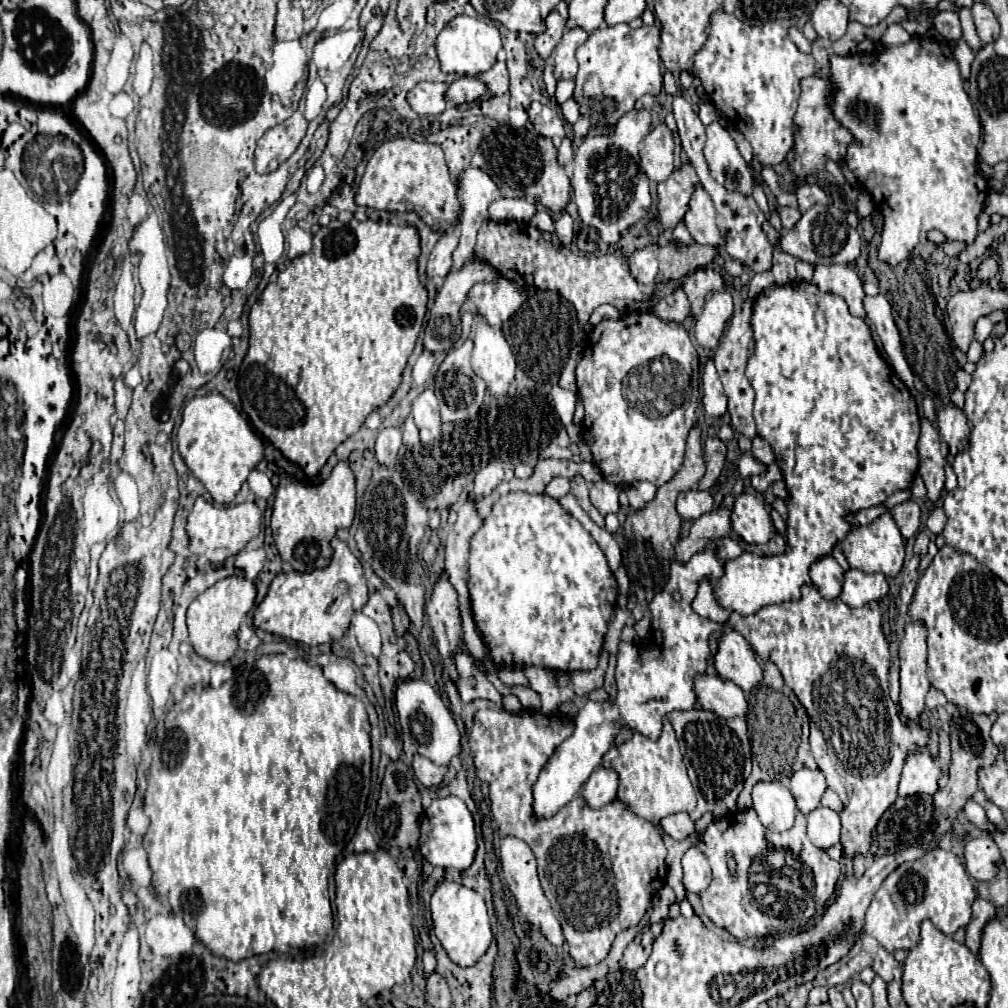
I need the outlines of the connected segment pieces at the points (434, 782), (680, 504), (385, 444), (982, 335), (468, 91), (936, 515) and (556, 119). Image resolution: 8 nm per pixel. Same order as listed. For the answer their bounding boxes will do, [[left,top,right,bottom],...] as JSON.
[[413,754,445,788],[677,490,715,520],[375,428,401,466],[975,316,993,342],[445,76,487,104],[927,506,947,534],[527,102,565,138]]

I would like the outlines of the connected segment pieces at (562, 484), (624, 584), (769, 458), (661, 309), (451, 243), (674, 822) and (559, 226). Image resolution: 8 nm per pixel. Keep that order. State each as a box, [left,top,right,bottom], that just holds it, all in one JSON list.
[[545,478,571,500],[614,566,631,595],[751,436,775,466],[647,288,689,324],[427,232,459,280],[657,812,695,840],[555,212,573,244]]

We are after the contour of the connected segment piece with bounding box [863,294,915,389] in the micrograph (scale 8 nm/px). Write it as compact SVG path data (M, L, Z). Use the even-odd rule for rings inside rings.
M877 294L877 296L865 296L863 300L863 306L865 306L865 312L867 312L867 318L869 322L873 324L875 328L875 334L879 336L883 348L885 348L885 354L887 354L887 360L891 362L895 374L901 378L901 381L905 385L912 389L914 387L915 374L905 356L903 356L903 348L901 348L901 338L899 338L899 330L895 326L895 320L893 320L893 314L891 314L891 304L889 300L883 296L883 294Z

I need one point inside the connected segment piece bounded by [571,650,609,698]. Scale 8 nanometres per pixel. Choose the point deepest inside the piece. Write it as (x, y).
(583, 682)

